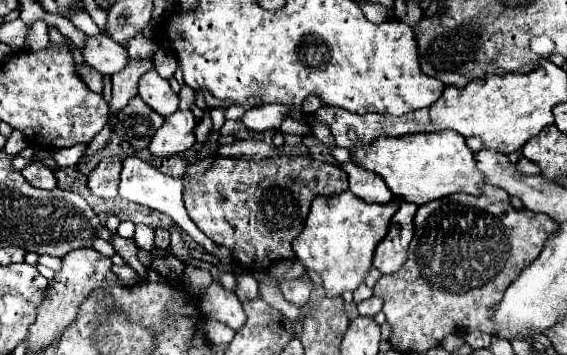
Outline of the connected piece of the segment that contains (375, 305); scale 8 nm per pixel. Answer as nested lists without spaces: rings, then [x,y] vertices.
[[[371,297],[371,299],[367,299],[367,301],[363,301],[363,303],[359,303],[357,305],[357,311],[359,311],[359,315],[367,315],[367,317],[373,317],[373,315],[377,315],[379,311],[381,311],[381,307],[383,307],[383,301],[379,299],[379,297]]]

